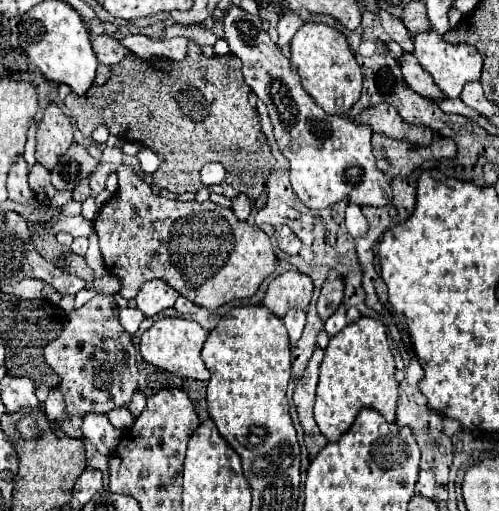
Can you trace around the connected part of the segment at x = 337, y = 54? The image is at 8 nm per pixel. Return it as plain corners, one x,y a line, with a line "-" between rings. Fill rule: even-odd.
304,24
292,38
292,70
300,76
304,90
328,114
346,114
362,92
360,66
342,32
326,24

